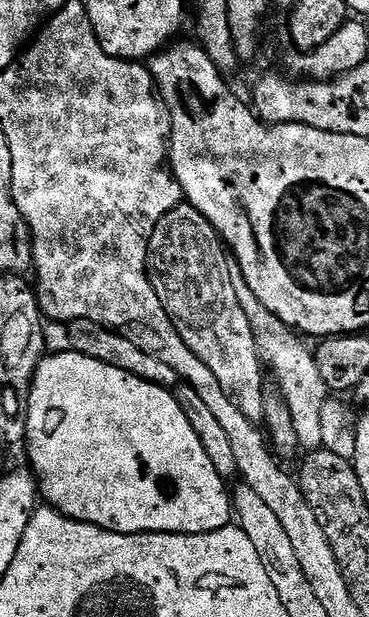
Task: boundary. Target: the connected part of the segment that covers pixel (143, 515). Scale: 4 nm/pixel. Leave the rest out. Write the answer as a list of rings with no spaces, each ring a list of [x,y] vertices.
[[[76,349],[61,354],[49,353],[38,364],[28,405],[27,446],[28,458],[32,461],[30,469],[36,475],[39,497],[71,521],[85,522],[119,534],[205,534],[221,530],[233,521],[232,496],[229,487],[224,487],[227,486],[226,479],[218,472],[218,468],[214,468],[210,456],[206,456],[206,448],[202,448],[198,432],[194,432],[190,420],[186,420],[186,412],[182,412],[182,404],[178,404],[175,393],[169,387],[147,382],[130,372],[122,372],[122,368],[107,366],[102,364],[102,360],[79,354]]]

